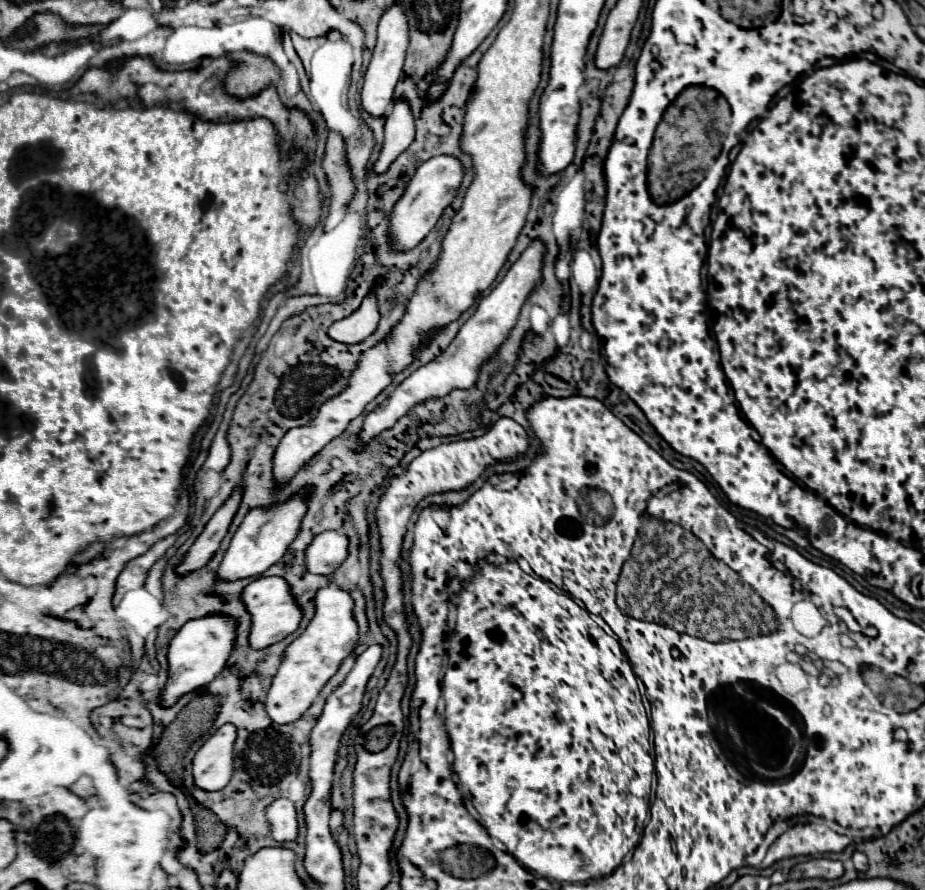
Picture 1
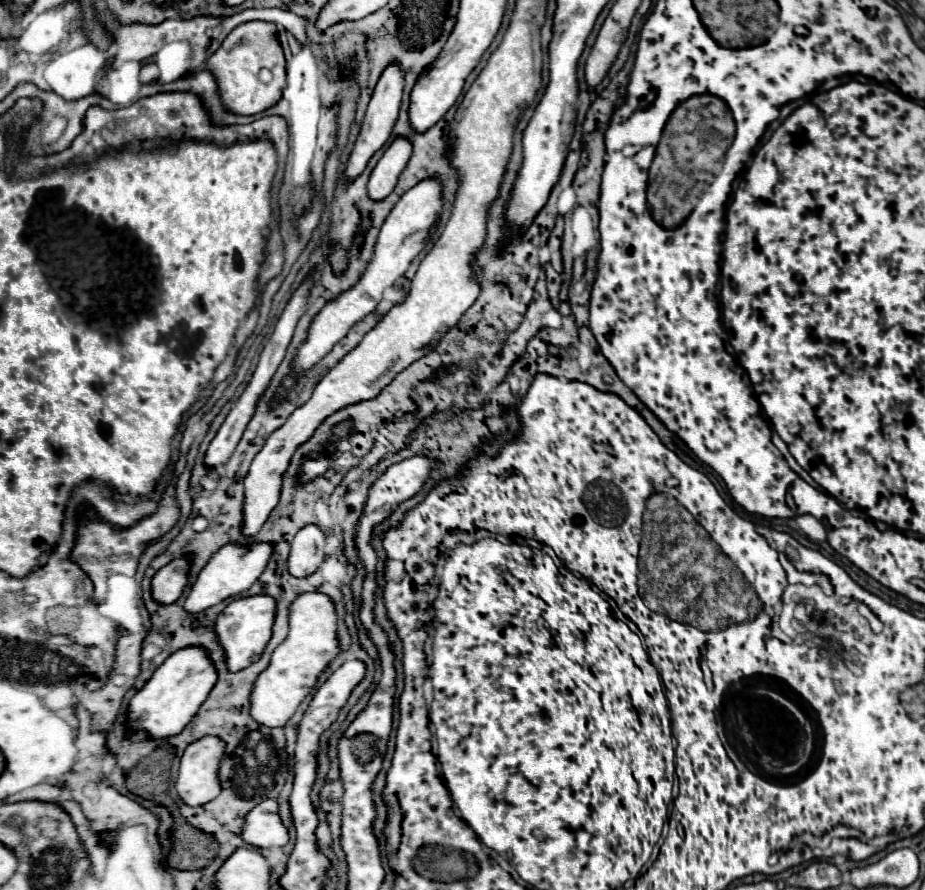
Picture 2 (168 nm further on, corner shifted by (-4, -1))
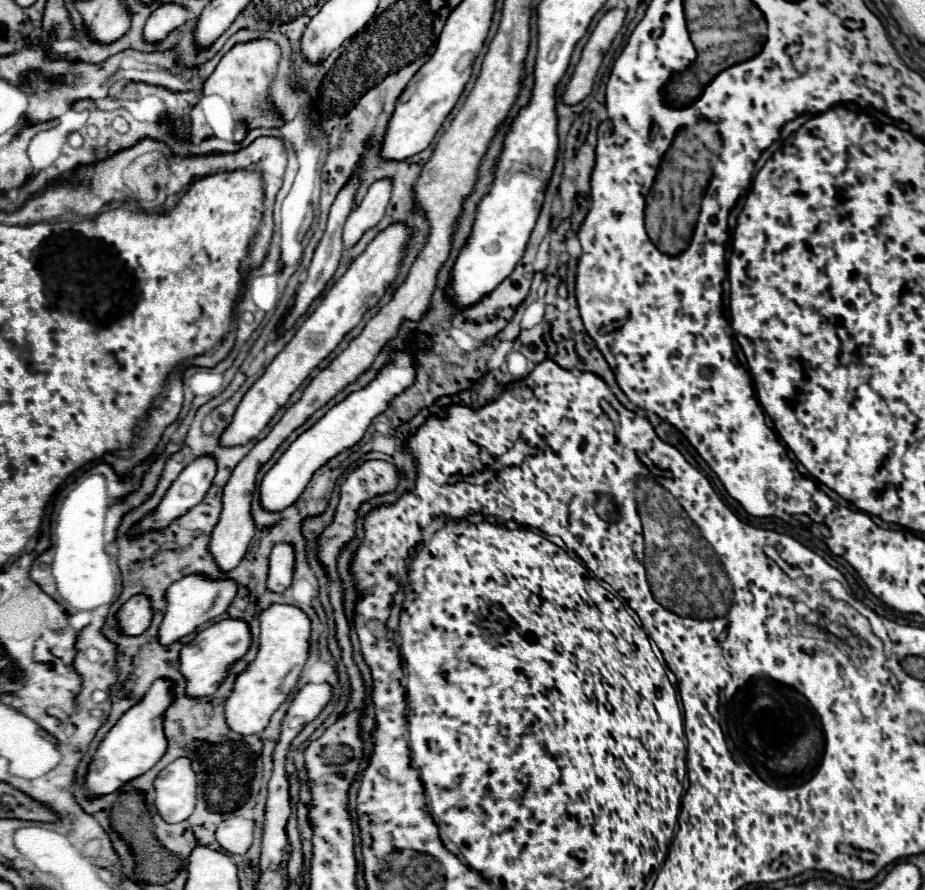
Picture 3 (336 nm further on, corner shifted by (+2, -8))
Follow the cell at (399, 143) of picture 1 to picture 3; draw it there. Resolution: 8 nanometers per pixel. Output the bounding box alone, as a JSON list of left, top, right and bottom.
[344,180,392,248]

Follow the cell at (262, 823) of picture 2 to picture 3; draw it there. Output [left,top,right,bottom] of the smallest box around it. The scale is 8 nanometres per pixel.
[216,818,254,854]

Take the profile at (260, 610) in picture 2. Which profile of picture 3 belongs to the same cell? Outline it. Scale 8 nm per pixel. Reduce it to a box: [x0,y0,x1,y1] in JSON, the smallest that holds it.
[180,620,252,698]

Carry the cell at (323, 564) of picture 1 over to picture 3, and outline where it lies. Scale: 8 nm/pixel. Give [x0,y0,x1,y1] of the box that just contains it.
[268,544,294,592]

